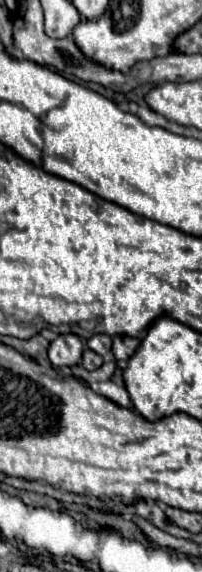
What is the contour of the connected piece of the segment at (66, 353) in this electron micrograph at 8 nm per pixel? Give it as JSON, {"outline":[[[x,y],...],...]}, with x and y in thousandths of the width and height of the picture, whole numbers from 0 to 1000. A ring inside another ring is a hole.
{"outline":[[[282,586],[272,596],[243,603],[243,631],[292,642],[292,638],[381,638],[401,635],[401,617],[411,617],[411,596],[361,586]]]}

